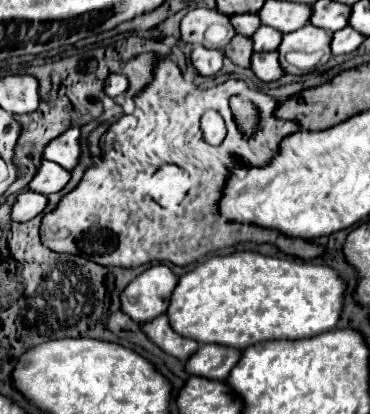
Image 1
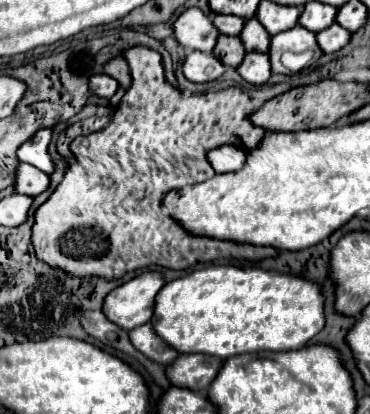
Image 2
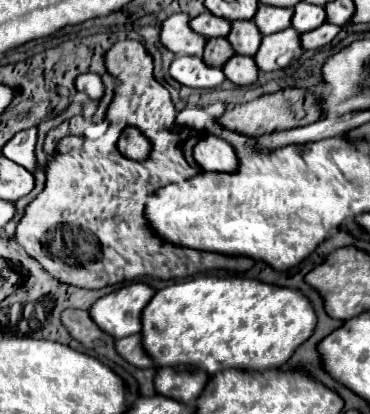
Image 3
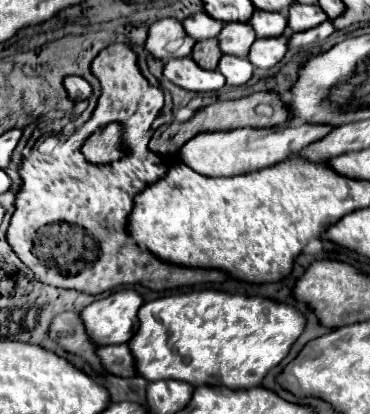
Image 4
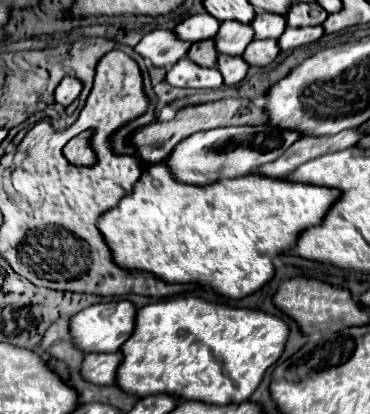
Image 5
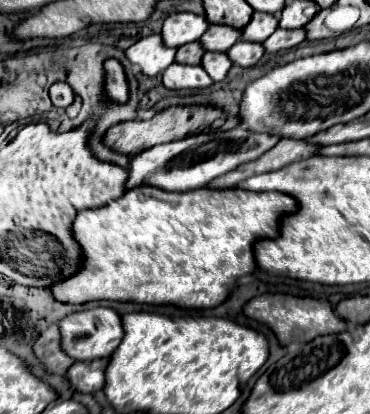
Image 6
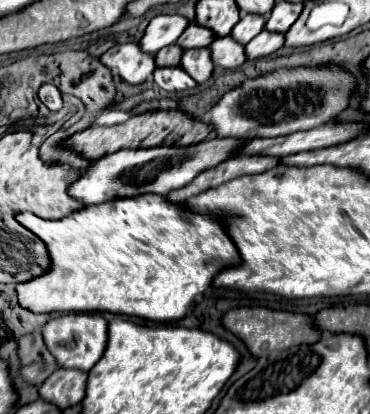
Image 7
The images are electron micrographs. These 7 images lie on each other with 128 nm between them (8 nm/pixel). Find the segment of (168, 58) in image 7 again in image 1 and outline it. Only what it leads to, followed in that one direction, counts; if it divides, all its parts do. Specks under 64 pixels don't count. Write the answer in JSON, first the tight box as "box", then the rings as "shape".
{"box":[224,34,252,68],"shape":[[[236,34],[232,38],[232,42],[224,48],[224,54],[238,66],[248,68],[250,66],[250,58],[252,58],[252,40],[248,36],[240,36]]]}

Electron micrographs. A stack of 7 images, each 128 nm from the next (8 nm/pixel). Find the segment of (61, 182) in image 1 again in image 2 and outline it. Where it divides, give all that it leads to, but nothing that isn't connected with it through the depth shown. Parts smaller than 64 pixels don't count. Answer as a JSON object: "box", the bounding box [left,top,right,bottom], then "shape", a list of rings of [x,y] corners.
{"box":[16,164,50,196],"shape":[[[20,164],[16,172],[16,194],[26,196],[38,196],[50,186],[50,174],[40,172],[38,168],[32,168],[30,164]]]}

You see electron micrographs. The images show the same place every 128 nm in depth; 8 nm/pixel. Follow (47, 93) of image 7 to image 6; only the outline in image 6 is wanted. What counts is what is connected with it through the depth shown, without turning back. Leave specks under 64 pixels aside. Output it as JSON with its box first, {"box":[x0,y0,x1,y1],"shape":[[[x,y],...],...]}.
{"box":[50,82,74,108],"shape":[[[56,82],[50,88],[50,100],[56,108],[68,108],[74,102],[74,92],[64,82]]]}

